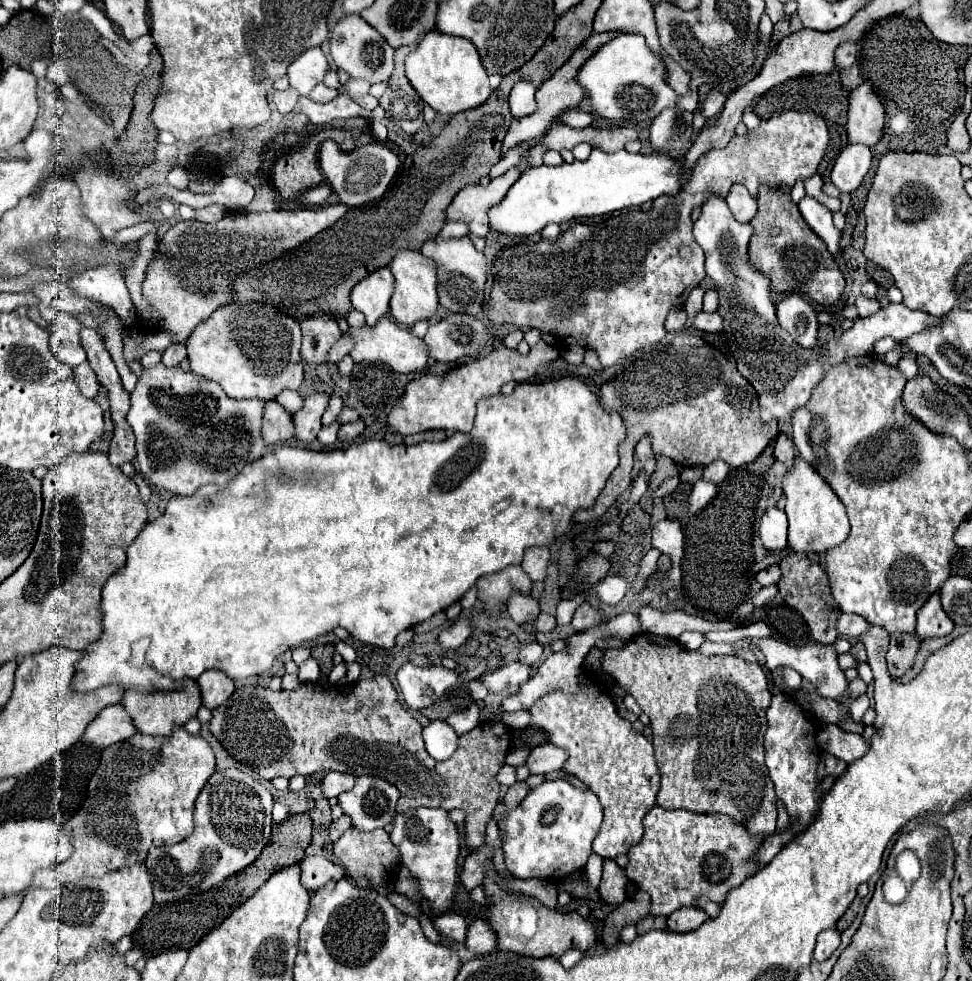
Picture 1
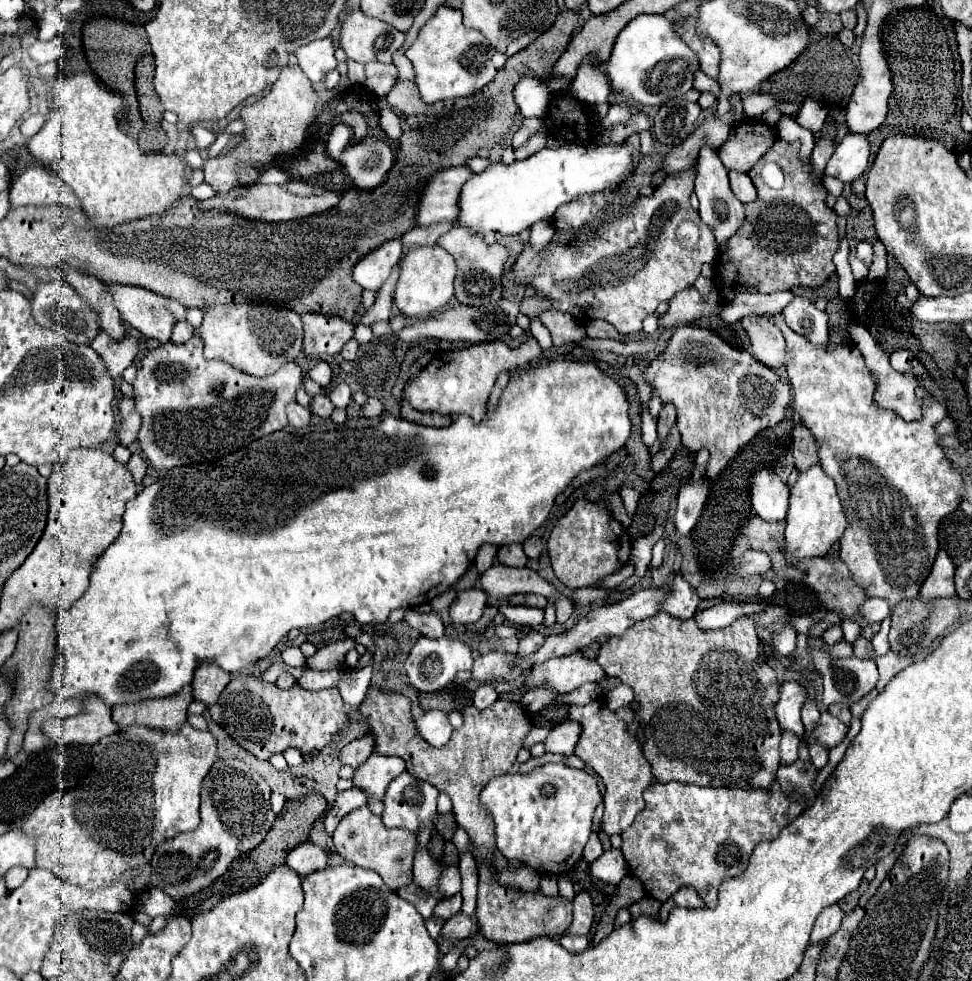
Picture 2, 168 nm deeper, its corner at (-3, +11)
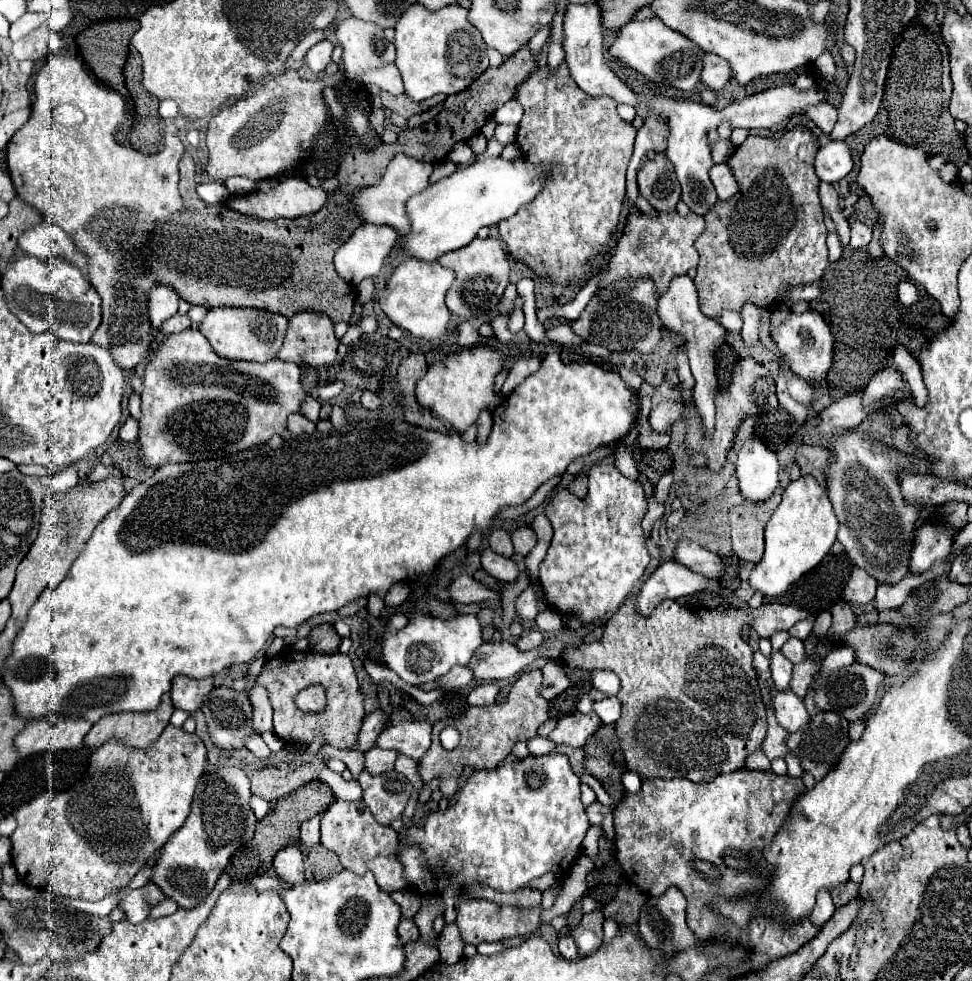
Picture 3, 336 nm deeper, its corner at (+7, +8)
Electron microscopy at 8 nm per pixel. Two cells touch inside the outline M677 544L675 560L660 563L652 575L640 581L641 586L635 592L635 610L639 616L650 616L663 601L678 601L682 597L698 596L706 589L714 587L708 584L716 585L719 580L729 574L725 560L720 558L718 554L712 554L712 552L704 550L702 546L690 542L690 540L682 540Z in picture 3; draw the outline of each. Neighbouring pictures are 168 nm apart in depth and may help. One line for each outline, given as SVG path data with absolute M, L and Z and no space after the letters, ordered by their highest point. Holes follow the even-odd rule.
M682 540L677 544L675 562L710 579L721 580L729 574L725 560L720 558L718 554L712 554L712 552L704 550L702 546L690 542L690 540Z
M666 561L660 563L657 566L654 573L647 578L640 581L641 586L637 592L635 592L635 610L639 616L647 617L654 612L654 609L662 604L666 600L678 601L682 597L691 597L691 595L700 595L703 591L710 587L714 587L708 584L718 584L719 580L706 578L702 574L693 572L690 568L679 564L674 561Z

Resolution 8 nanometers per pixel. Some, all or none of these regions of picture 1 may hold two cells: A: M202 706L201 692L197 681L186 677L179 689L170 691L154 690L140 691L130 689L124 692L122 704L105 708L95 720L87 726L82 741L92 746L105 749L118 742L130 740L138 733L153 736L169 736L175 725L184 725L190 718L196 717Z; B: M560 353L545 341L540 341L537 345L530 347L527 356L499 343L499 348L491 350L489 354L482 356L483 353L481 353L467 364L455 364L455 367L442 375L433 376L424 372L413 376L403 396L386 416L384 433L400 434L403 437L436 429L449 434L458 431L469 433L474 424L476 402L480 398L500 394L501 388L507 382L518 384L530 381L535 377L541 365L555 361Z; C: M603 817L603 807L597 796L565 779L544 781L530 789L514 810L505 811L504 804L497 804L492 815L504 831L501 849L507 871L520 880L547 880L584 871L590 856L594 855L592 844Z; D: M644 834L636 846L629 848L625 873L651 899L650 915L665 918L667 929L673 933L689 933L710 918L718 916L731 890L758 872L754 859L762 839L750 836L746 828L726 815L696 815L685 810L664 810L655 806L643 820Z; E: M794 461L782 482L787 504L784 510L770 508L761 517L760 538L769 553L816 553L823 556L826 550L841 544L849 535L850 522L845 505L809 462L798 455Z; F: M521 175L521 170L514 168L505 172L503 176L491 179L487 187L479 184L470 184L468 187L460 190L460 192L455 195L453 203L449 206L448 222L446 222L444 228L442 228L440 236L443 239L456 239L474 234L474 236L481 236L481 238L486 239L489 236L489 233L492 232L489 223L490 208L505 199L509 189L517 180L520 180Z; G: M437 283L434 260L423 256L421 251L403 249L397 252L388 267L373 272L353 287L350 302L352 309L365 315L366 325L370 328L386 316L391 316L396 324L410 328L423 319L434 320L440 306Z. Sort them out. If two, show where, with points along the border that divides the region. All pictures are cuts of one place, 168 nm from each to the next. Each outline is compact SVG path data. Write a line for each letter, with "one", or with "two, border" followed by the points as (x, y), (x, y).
A: two, border (122, 704), (130, 718), (138, 732)
B: one
C: one
D: two, border (710, 917), (700, 907), (681, 906), (665, 918)
E: two, border (784, 510), (787, 518), (787, 545), (790, 551)
F: two, border (448, 221), (451, 219), (462, 221), (468, 227), (470, 233)
G: two, border (388, 267), (393, 277), (393, 287), (389, 299), (389, 315)

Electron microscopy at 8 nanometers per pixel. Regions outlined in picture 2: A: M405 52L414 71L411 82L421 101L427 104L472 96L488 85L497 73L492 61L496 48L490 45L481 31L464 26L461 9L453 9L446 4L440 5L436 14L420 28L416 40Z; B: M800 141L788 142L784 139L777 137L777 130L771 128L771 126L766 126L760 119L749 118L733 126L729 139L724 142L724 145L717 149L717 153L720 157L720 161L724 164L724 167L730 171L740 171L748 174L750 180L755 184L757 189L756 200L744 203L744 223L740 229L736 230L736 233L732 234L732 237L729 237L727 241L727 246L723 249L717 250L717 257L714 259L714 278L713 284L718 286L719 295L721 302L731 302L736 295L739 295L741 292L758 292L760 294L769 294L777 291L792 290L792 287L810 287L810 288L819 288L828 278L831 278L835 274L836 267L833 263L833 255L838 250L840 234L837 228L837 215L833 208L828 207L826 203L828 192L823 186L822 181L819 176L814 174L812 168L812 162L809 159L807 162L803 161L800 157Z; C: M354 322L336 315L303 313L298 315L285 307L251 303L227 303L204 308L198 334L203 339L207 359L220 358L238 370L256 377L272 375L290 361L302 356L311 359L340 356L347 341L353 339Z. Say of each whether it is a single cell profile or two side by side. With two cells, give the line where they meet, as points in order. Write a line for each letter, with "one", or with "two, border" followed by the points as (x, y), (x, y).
A: one
B: two, border (776, 136), (763, 154), (749, 168), (748, 173)
C: two, border (301, 315), (302, 335), (302, 355)

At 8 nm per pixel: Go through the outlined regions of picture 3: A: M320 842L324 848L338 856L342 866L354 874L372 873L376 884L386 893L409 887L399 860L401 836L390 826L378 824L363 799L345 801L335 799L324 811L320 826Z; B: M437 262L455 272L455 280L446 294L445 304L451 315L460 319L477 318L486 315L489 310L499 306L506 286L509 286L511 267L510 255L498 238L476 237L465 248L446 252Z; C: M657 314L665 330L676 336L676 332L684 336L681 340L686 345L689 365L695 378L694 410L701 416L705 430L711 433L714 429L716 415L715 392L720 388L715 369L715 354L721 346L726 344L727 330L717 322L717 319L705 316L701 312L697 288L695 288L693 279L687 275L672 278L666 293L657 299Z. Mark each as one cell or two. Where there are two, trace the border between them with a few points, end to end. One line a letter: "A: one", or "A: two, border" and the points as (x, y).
A: one
B: one
C: one

